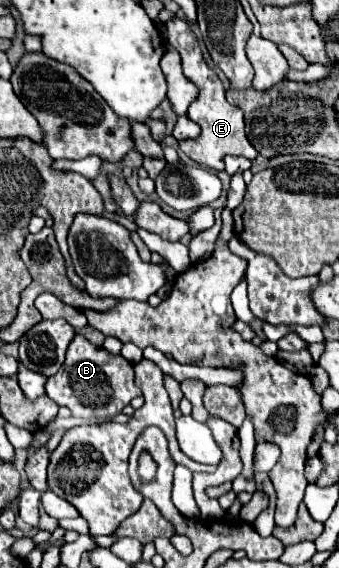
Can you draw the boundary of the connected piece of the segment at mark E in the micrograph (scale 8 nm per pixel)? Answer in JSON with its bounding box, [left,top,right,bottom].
[165,17,257,171]

